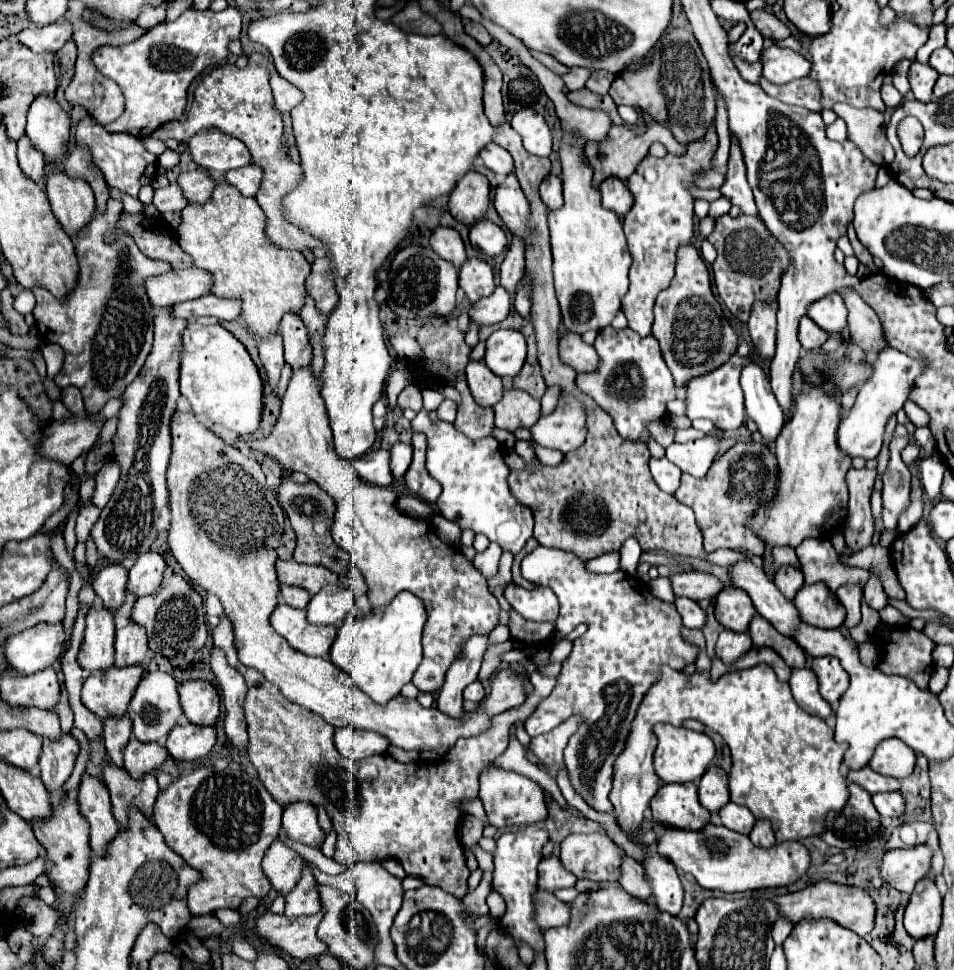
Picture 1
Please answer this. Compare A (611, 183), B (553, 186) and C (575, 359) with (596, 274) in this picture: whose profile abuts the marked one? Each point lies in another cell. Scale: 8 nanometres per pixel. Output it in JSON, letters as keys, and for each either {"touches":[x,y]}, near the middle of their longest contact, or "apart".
{"A":{"touches":[604,206]},"B":{"touches":[562,196]},"C":{"touches":[573,332]}}

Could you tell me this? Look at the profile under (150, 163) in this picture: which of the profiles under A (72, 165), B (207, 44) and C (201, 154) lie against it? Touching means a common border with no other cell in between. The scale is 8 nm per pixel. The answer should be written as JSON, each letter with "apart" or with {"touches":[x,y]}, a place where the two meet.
{"A":{"touches":[93,162]},"B":{"touches":[122,132]},"C":"apart"}

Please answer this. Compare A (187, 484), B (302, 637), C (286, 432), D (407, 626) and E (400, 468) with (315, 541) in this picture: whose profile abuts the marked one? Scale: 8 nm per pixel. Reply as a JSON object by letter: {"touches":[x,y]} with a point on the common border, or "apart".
{"A":{"touches":[280,504]},"B":"apart","C":{"touches":[333,519]},"D":"apart","E":"apart"}

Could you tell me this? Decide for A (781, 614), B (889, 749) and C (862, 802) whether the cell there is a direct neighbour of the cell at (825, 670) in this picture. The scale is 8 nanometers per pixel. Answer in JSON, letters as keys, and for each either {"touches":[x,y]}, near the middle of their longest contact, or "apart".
{"A":"apart","B":"apart","C":"apart"}

